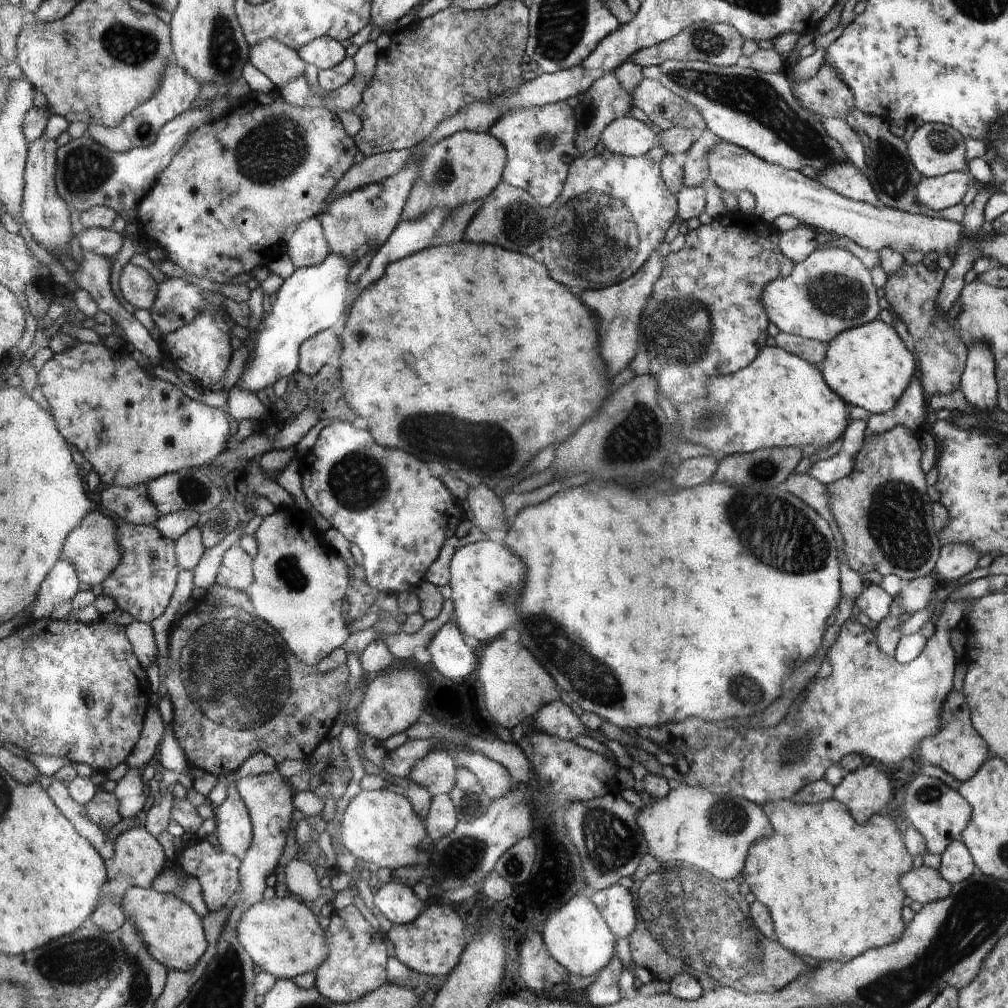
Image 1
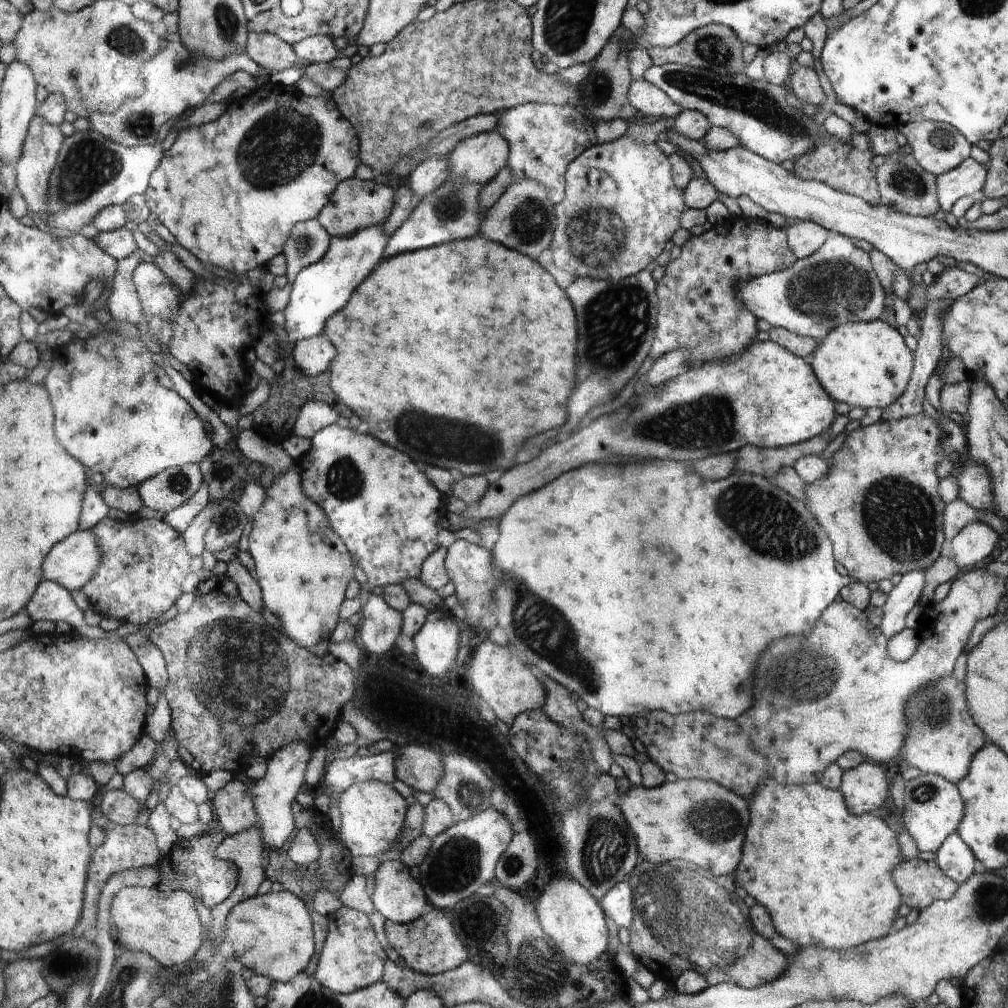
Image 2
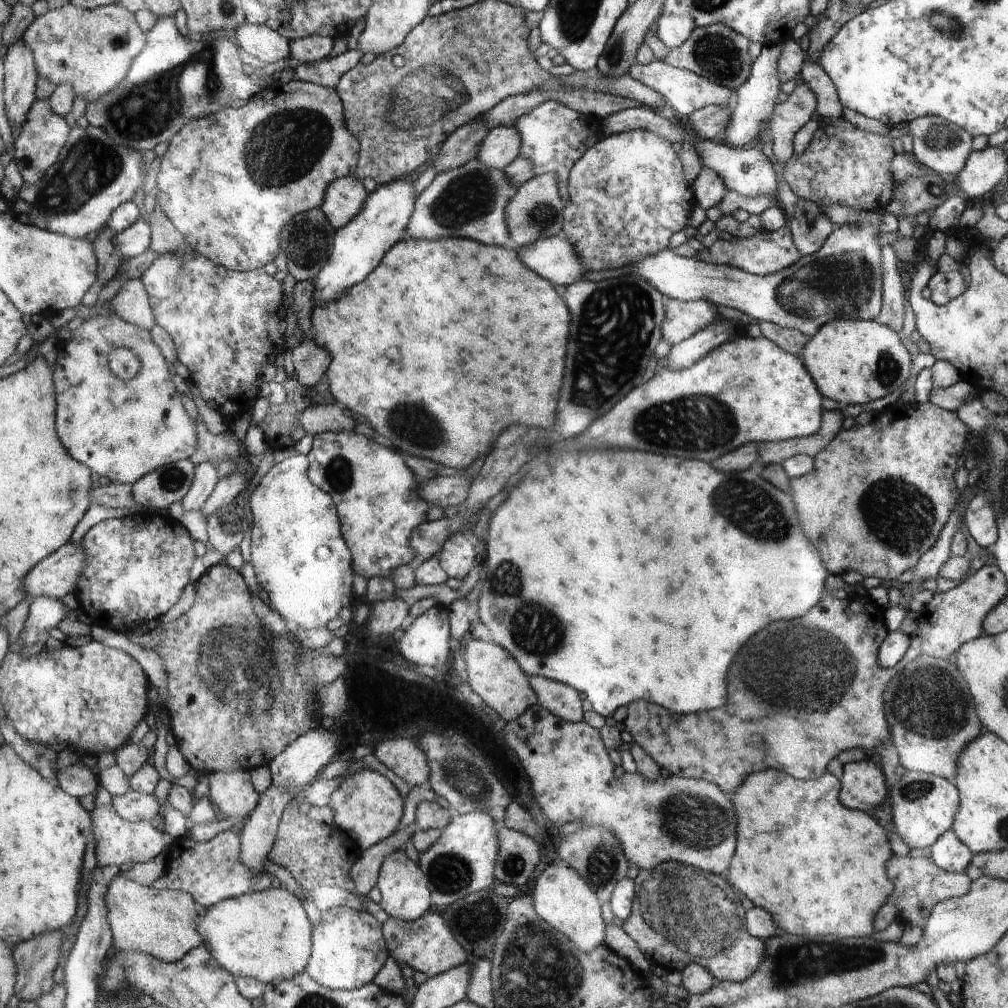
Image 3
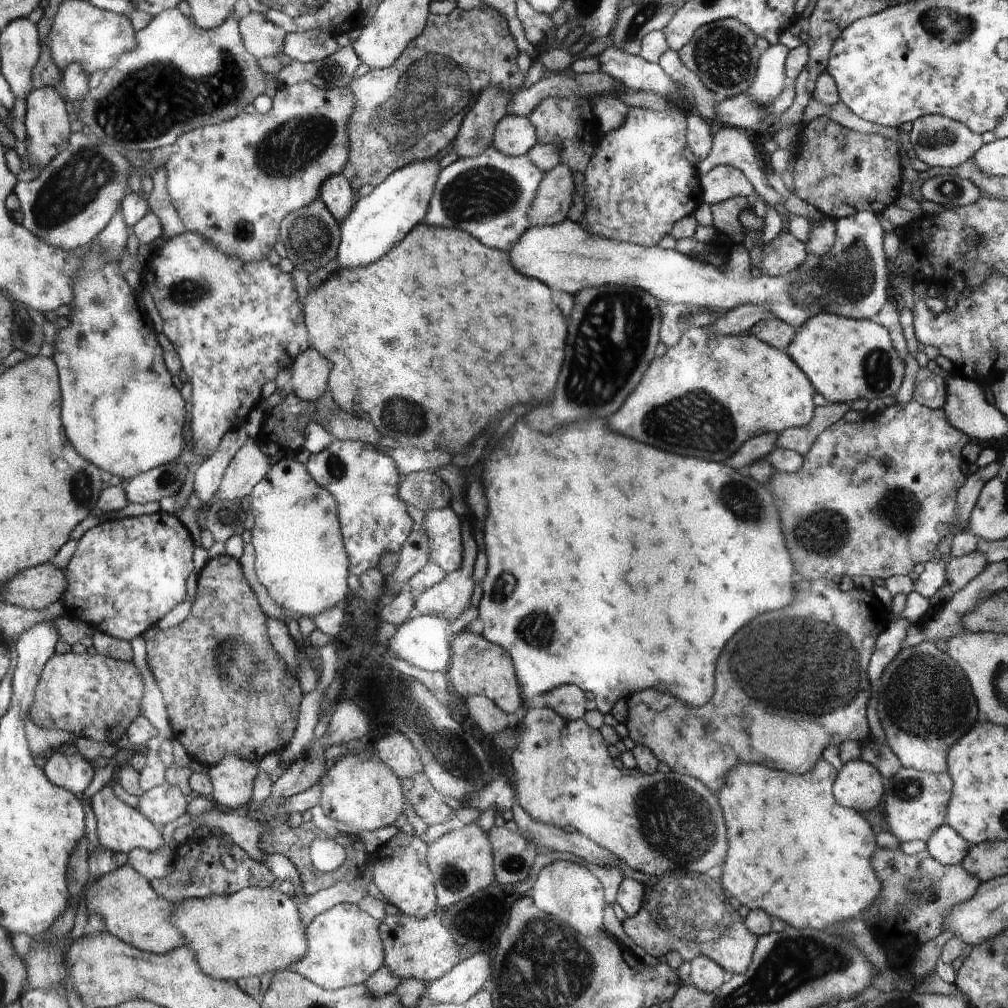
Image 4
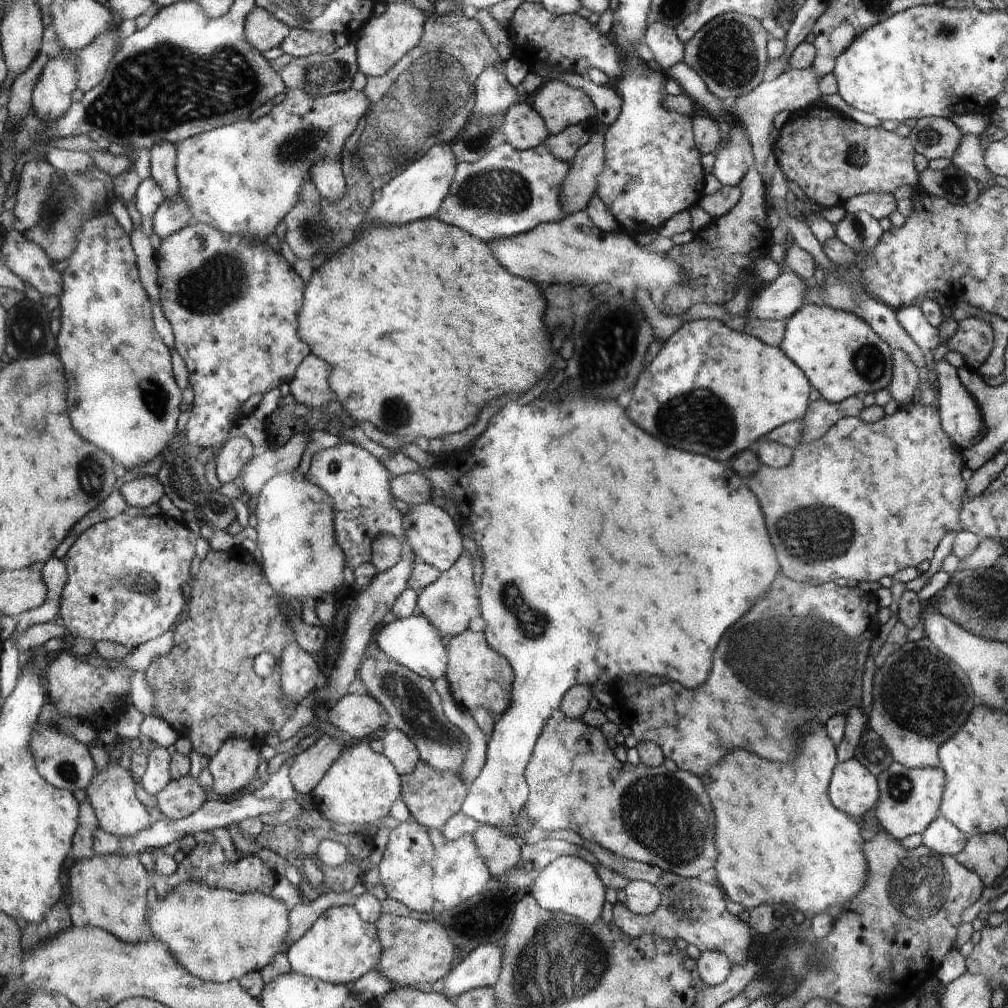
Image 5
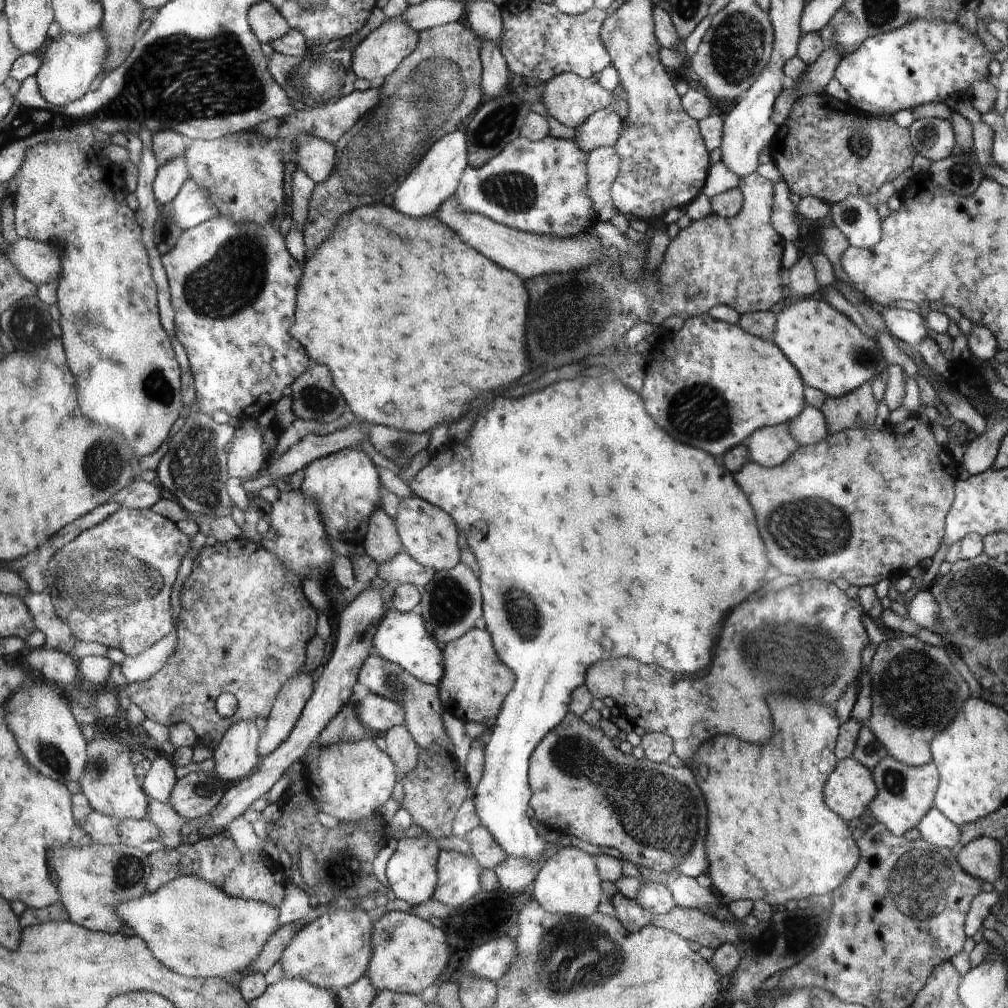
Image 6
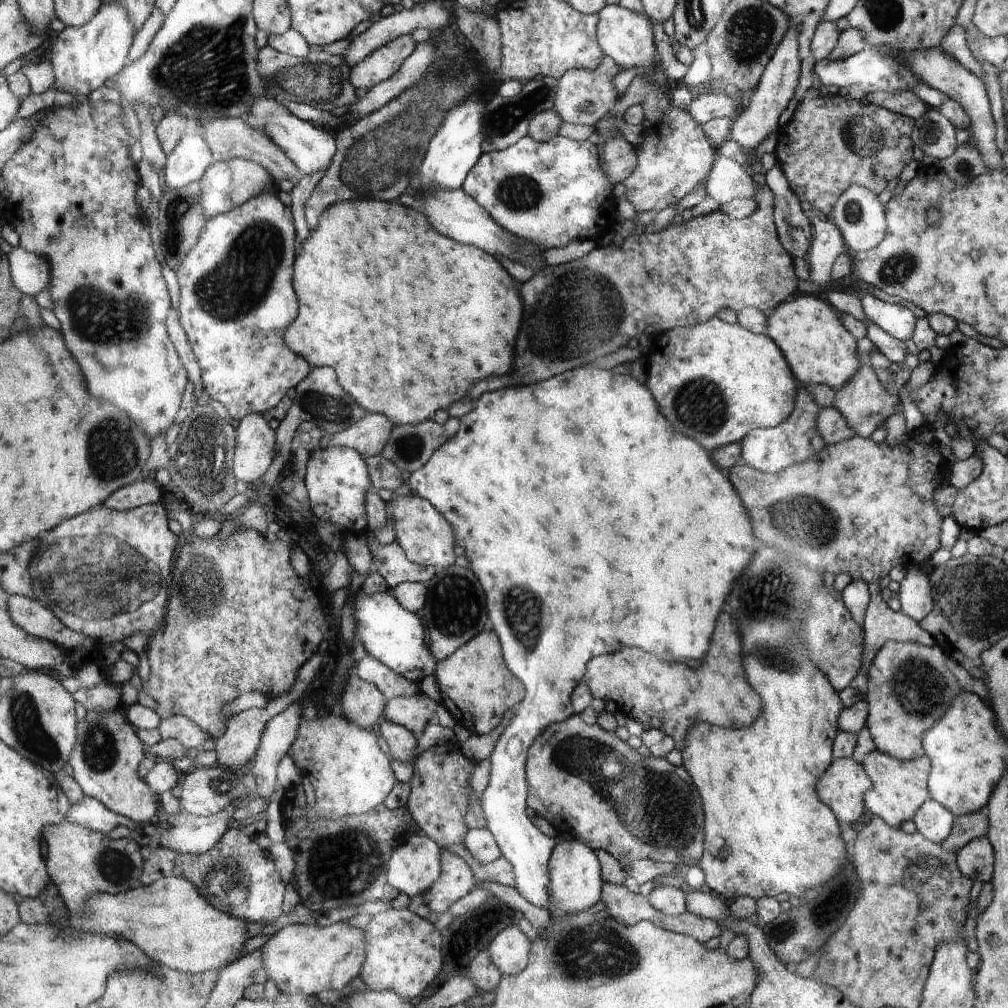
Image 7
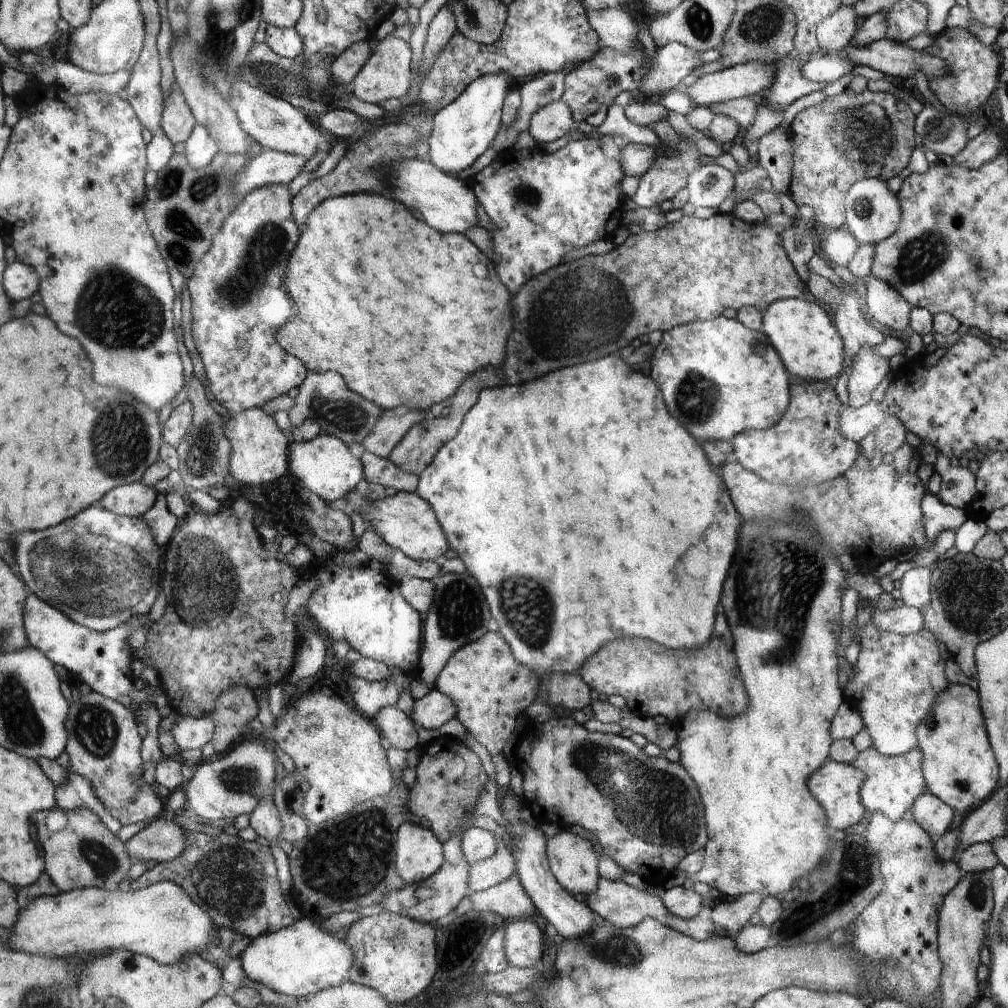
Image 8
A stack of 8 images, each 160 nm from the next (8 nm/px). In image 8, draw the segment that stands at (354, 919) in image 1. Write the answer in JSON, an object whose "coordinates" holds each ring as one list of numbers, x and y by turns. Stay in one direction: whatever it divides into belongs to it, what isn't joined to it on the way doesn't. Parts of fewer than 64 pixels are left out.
{"coordinates":[[302,918,294,925,251,940,238,959,244,974,252,982,278,994,300,999,342,985,354,964,355,955,342,939,324,932,313,920]]}

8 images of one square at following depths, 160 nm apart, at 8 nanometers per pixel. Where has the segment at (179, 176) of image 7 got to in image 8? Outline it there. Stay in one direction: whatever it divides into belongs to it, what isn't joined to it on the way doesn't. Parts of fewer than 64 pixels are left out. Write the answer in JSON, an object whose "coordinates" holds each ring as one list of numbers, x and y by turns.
{"coordinates":[[197,124,184,143,187,163,196,170,205,167,219,151,215,134,204,125]]}

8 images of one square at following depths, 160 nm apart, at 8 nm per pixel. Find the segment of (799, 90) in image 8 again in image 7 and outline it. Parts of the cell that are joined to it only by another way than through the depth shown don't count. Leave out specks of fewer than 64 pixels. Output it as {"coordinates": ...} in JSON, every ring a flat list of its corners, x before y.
{"coordinates":[[789,19,789,30,785,33,783,42,771,58,764,74,750,98,748,107,738,115,734,121,731,138,741,144,745,149,756,148,763,140,768,138,772,132,779,130,778,120,782,112,786,110,788,102,795,97,798,81,801,77,801,60,799,57,799,46,797,30]]}

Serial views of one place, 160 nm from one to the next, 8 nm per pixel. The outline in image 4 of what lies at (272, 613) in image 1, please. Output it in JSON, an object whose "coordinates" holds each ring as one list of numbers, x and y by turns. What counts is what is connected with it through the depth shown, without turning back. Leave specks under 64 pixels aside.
{"coordinates":[[285,456,268,470,265,478,262,478,262,481,254,486,252,493,250,494,252,498,252,515,254,515,254,528,252,528,252,545,256,552,256,562,254,568,256,570,256,576,260,581,260,584,266,588,270,598,276,601,276,604,281,604,282,608,285,608,287,611,293,614,294,617,299,618,301,616,308,616,308,618,313,619,318,617,319,614,326,612,334,608,336,602,344,600,346,598,346,582,348,582,348,574,350,574,350,556,347,554,346,544,344,543,342,524,339,522,339,506,336,503,334,496,324,487,320,487,318,483,312,479,310,472,307,471,307,468,304,464,298,462,298,460,289,460]]}

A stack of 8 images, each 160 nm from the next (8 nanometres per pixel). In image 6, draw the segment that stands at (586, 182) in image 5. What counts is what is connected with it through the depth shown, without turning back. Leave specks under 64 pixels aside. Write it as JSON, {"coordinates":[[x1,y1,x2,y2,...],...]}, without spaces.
{"coordinates":[[614,147,594,148,587,154,587,192,593,200,593,206,599,215,600,221,610,221,618,210,614,205,614,199,611,197,611,187,616,178,620,176,620,155,616,154]]}

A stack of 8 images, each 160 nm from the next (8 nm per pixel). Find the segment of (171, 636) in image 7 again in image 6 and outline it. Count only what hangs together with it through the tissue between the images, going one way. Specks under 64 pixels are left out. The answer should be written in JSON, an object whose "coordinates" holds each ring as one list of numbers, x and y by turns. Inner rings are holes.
{"coordinates":[[240,536,237,540,230,541,228,544,217,543,212,547,204,547,196,560,196,565,197,567,193,570,193,575,184,581,183,588,180,591,180,604,182,604,182,608,180,608,180,614,178,614,176,619,178,638,174,650,167,658,165,664,157,670,157,674,154,674,152,678,142,682,132,682,132,684,128,684,125,688,132,703,136,704,149,720,154,720,154,722,168,727,184,722,184,724,188,724,192,728,192,731,196,734,197,742,200,742,201,746,215,750,220,742,223,741,227,731,236,723,254,722,260,716,265,716,265,718,269,716,274,709,275,699,278,697,280,690,283,689,283,685,306,667,307,646,317,634,317,620,320,612,315,606,311,605,307,595,303,593,302,579,295,575,294,571,285,567,283,562,277,557,277,554,268,552,268,549,261,545,261,541,252,541,244,536],[270,658,275,658,278,663,278,670,274,670,274,672,266,668,266,662],[222,693,232,694,238,702,238,708,236,708,236,712,230,718,222,718,215,708,215,702]]}

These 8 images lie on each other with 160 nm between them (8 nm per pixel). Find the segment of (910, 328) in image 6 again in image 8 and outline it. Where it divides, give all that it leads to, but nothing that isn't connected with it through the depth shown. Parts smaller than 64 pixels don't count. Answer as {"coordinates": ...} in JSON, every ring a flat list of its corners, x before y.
{"coordinates":[[868,275,865,278,869,314,883,324,884,329,896,335,909,325,911,304,883,278]]}

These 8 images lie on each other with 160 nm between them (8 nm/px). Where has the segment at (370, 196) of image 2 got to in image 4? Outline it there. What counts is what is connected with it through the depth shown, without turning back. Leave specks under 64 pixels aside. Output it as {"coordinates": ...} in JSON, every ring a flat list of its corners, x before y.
{"coordinates":[[342,173,334,174,320,186,319,198,336,222,341,223,355,206,356,190]]}

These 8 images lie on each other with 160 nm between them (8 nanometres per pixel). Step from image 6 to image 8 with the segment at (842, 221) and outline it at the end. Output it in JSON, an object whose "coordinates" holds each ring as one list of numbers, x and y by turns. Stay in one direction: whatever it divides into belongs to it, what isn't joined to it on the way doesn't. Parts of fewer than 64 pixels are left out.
{"coordinates":[[868,177,856,181,845,196,845,228,857,240,858,244,877,245,892,236,901,219,901,208,897,193,888,187,884,179]]}

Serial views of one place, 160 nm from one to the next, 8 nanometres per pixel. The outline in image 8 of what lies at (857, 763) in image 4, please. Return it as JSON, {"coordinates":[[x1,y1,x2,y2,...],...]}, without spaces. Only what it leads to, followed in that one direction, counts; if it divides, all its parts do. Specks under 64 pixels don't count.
{"coordinates":[[830,760,826,761,820,770,816,770,816,774,812,774,812,782,808,782,808,786,812,786,814,798,825,810,830,832,836,830,845,831,851,825,866,820,868,815,864,805,861,803,859,793,864,779,865,774,862,770,846,763]]}

